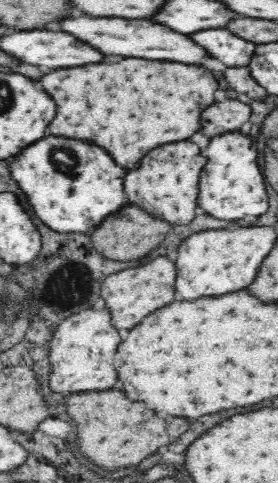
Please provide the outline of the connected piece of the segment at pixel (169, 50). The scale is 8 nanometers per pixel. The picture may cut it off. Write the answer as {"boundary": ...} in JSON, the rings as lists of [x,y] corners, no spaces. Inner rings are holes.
{"boundary":[[[72,18],[64,20],[62,28],[68,32],[76,32],[76,36],[84,36],[88,44],[96,44],[102,52],[110,56],[132,56],[132,58],[146,58],[146,60],[170,60],[182,64],[200,66],[210,60],[210,54],[204,46],[198,46],[190,36],[176,32],[164,24],[150,22],[150,20],[128,20],[128,18]]]}

